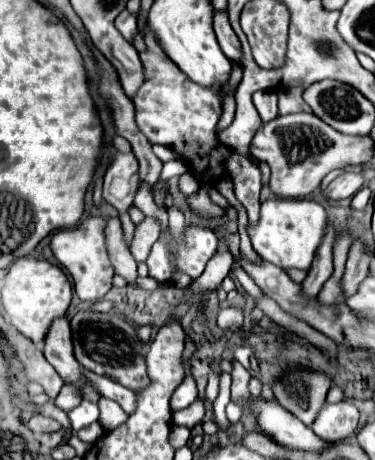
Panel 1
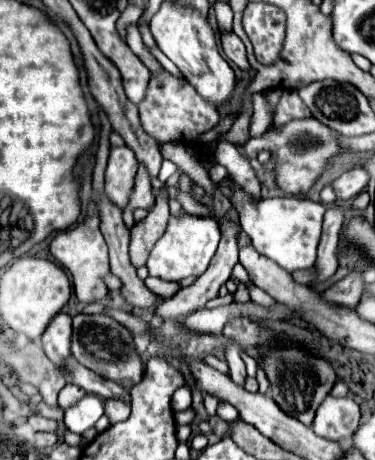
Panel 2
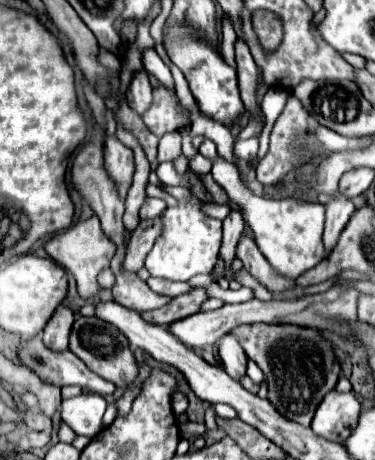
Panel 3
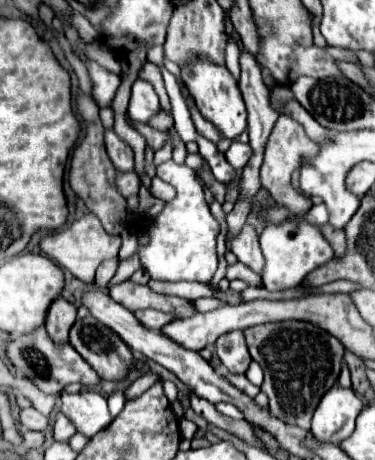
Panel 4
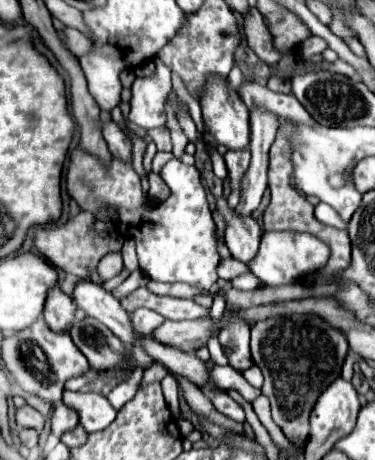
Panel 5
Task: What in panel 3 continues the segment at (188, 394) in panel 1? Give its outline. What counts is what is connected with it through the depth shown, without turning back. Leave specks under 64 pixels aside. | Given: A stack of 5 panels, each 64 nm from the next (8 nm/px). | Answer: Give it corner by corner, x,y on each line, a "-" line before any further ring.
176,390
174,396
172,396
172,410
174,410
174,414
180,416
182,412
186,412
186,408
188,408
188,398
186,398
186,394
182,394
180,390

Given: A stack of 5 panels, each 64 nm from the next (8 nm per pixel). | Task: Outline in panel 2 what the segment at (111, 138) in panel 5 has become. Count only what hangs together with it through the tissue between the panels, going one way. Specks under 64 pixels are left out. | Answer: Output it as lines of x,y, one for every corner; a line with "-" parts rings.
112,148
106,168
106,196
124,210
132,188
134,188
134,176
138,170
138,160
130,148

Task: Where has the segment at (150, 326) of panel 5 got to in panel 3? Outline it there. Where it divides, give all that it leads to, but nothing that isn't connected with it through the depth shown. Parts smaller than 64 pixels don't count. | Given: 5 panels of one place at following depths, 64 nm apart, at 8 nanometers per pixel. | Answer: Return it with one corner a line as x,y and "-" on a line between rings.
192,288
190,292
172,298
172,304
166,304
164,308
158,308
158,310
142,312
142,316
144,316
144,320
152,320
154,324
168,326
180,318
186,318
186,316
198,312
202,302
208,298
210,296
208,296
206,288

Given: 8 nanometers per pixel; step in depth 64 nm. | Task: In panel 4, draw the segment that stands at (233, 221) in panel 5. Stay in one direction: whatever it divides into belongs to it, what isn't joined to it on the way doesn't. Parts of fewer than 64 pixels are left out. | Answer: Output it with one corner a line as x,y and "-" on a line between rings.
246,224
242,228
242,232
232,240
232,252
238,256
238,260
242,264
246,264
248,268
252,268
256,274
262,274
264,268
264,256
260,252
260,244
258,244
258,234
254,230
254,226

